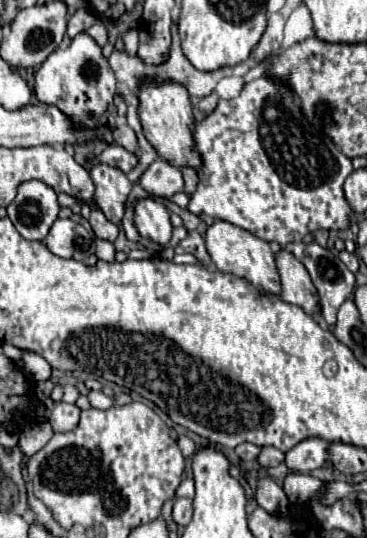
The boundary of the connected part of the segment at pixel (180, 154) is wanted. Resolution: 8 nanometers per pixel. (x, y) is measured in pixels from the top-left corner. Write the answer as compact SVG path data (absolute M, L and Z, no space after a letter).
M143 81L139 91L139 117L143 123L143 133L147 141L153 145L153 149L159 153L161 159L167 163L183 169L193 167L195 171L201 167L201 155L195 151L195 119L191 113L191 101L189 93L181 89L181 85L165 83L165 85L153 85L153 81Z

